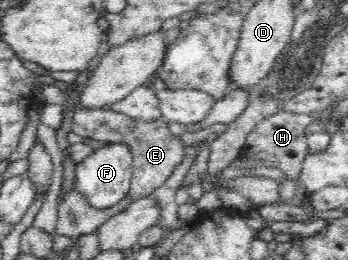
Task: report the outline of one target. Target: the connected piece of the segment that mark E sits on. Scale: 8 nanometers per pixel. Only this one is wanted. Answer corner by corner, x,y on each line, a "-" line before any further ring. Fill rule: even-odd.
77,104
74,108
71,132
75,132
83,138
104,140
105,142
126,144
134,156
135,171
132,174
132,182
127,192
128,196
136,200
157,190
171,176
176,166
183,160
185,147
175,135
169,131
168,120
162,116
154,121
133,120
122,112
113,112
107,108
95,109
83,108

